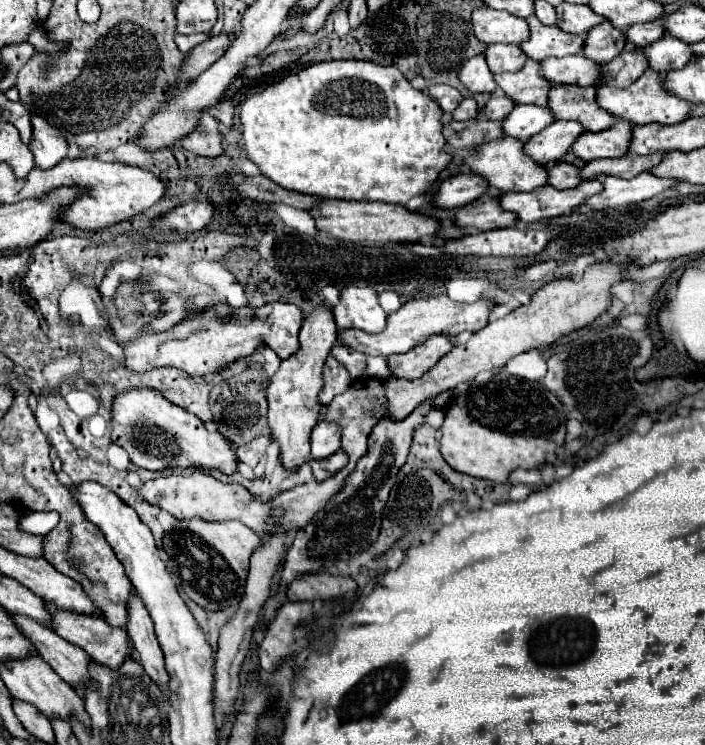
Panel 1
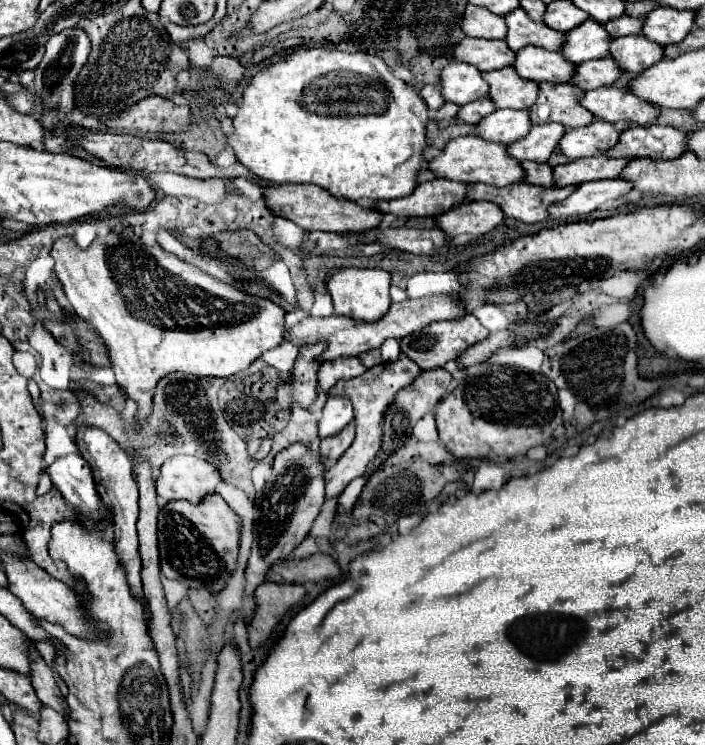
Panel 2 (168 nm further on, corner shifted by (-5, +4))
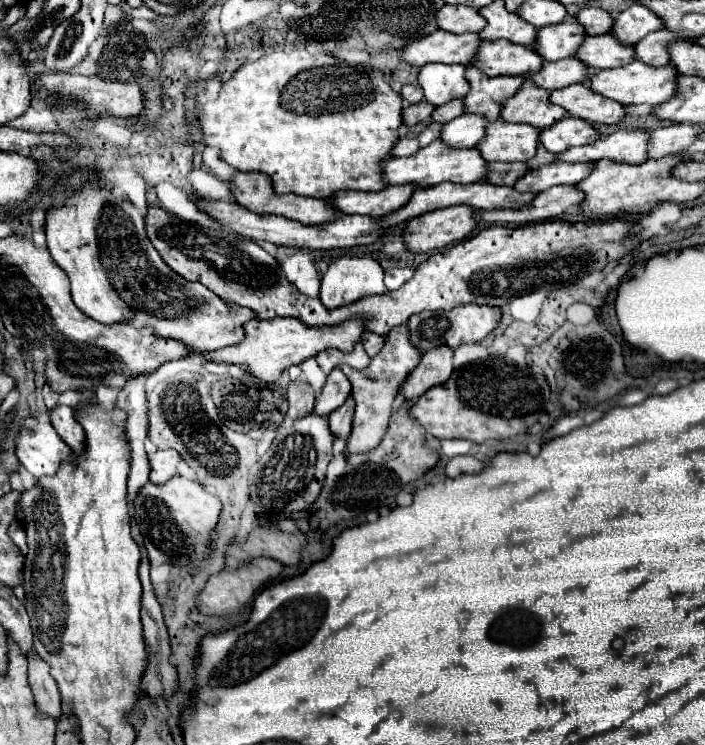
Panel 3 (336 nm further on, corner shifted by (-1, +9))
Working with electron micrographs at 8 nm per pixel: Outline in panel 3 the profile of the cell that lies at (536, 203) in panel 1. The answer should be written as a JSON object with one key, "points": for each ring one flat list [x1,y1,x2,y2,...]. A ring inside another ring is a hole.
{"points":[[442,182,434,188,426,188,426,190,416,190,412,194,412,198,408,200,406,206,390,212,388,216,380,218,382,228,392,228,398,224,408,222,410,218,416,218,420,214,426,214,430,210,438,210,438,208,448,208,448,206,458,206,458,204,466,204,474,210,488,210,488,208,522,208,526,204,530,204,530,200,534,198,534,194,530,192,516,192,510,186,494,186,488,182,474,182,474,184,450,184,450,182]]}

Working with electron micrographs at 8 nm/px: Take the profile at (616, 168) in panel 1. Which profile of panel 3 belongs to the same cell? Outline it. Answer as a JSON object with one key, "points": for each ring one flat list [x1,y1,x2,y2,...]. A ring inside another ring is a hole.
{"points":[[552,162,546,166,540,166,538,170,530,170,526,172,526,176,522,176,522,180,518,180,518,184,514,184,514,188,518,188,518,192,544,192,552,186,558,184,578,184,582,178,586,178,592,170,592,164,586,162]]}

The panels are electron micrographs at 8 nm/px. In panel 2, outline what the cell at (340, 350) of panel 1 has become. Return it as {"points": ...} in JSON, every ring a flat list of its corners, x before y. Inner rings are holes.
{"points":[[372,349,372,351,368,351,368,353,360,353,358,359,360,359,362,365,368,367,368,369,374,367,374,365,378,365,378,363,382,363,382,359,380,359,380,351,378,351,378,349]]}

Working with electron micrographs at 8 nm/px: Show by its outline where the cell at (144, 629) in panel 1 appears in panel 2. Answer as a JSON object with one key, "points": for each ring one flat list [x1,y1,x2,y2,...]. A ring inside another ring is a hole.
{"points":[[78,427,78,451,80,455,90,463,92,473,94,473,94,481,98,485,98,493,102,495,106,507,112,511,114,515,114,549,118,559,124,565,126,571,126,579,130,585,132,595,140,601,140,605,144,607,144,619,146,623,150,623,150,611,148,611,148,601,144,597,144,585,142,585,142,561,140,561,140,553,138,553,138,535,136,535,136,519,138,519,138,483,132,475,132,459,120,449,120,445,102,429,94,429,94,427]]}

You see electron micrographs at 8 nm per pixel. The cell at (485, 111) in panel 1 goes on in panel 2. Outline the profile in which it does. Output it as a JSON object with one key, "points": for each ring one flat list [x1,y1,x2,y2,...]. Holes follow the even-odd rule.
{"points":[[482,97,478,101,472,101,472,103,462,105,460,111,458,111,458,117,462,121,466,121,466,123,474,123,476,125,482,117,486,117,486,115,490,115,494,111,496,111,496,105,488,97]]}

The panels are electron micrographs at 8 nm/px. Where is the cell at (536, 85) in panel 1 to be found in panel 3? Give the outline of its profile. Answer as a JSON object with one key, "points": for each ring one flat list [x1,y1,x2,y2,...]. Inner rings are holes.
{"points":[[466,68,464,72,470,92,464,102,464,114,480,114,486,116,490,122,500,118,500,104,502,100,510,98,516,94,516,90,522,86,524,78,522,76,494,76,488,78,476,68]]}

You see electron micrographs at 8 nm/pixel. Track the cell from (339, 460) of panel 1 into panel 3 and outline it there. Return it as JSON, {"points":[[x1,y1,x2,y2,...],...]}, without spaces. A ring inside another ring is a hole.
{"points":[[348,396,346,402,328,416,332,434,334,436,348,438,350,436,350,430,352,430,352,418,354,418,354,398]]}

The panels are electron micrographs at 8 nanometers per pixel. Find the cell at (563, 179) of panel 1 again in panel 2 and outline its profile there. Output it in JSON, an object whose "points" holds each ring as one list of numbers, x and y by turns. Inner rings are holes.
{"points":[[522,161,522,167,526,171,526,183,550,187,554,185,554,167,548,163,534,163,534,161]]}

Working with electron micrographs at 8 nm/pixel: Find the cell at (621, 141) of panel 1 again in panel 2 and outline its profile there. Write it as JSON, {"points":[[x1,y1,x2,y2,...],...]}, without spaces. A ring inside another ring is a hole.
{"points":[[594,121,588,127,570,129,560,141,560,149,570,159,582,159,592,155,604,155,618,143,620,131,608,121]]}

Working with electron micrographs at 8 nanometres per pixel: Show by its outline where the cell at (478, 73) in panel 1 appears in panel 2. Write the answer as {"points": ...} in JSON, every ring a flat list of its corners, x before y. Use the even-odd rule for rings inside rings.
{"points":[[450,63,442,71,442,95,446,101,466,105,480,97,486,97,490,85,482,79,482,71,466,63]]}

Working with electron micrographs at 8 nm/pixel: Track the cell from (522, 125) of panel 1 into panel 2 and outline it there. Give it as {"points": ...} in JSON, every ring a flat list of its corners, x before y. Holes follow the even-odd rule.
{"points":[[498,109,478,123,476,135,488,141,500,141,510,145,526,137,530,133,530,127,532,121,526,109]]}

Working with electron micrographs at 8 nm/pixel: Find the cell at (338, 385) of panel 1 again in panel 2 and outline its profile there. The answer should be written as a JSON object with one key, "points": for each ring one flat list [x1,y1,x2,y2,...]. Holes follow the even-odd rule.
{"points":[[340,357,334,361,322,363,322,391,330,391,342,379,354,379,362,375,366,367,360,363,358,357]]}

